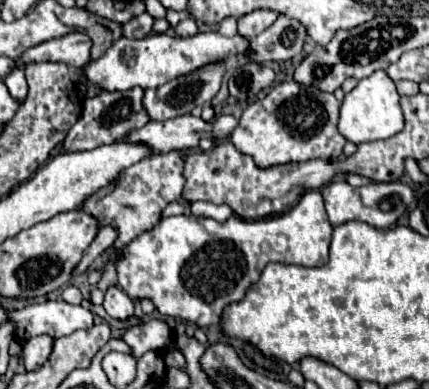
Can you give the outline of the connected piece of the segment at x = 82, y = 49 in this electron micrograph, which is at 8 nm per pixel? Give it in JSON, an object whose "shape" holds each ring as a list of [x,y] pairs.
{"shape":[[[70,32],[62,38],[54,38],[50,42],[42,42],[42,46],[34,46],[34,50],[26,50],[22,54],[22,62],[40,62],[40,60],[54,60],[66,62],[70,68],[84,66],[90,60],[92,40],[84,32]]]}

